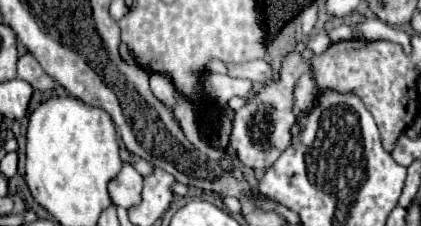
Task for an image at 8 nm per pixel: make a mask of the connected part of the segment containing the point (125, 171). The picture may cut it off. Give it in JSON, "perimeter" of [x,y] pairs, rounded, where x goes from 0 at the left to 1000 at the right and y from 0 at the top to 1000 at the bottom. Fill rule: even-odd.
{"perimeter":[[[295,726],[285,752],[285,779],[257,814],[257,850],[276,912],[309,929],[333,903],[337,823],[342,823],[337,770],[328,770],[309,726]]]}

